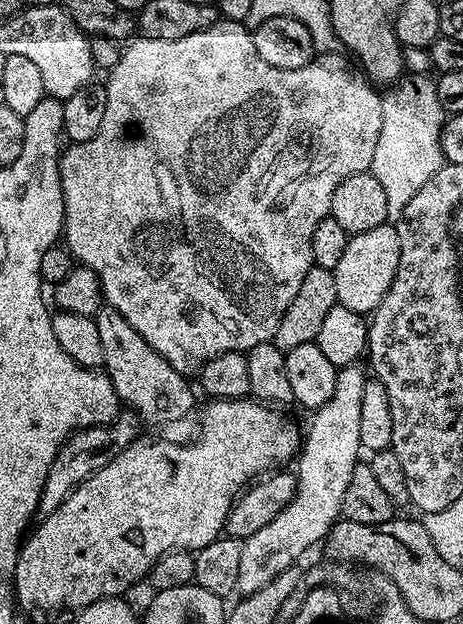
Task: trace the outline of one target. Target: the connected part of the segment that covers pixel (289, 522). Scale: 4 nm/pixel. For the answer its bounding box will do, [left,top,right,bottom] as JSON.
[236,365,369,595]

